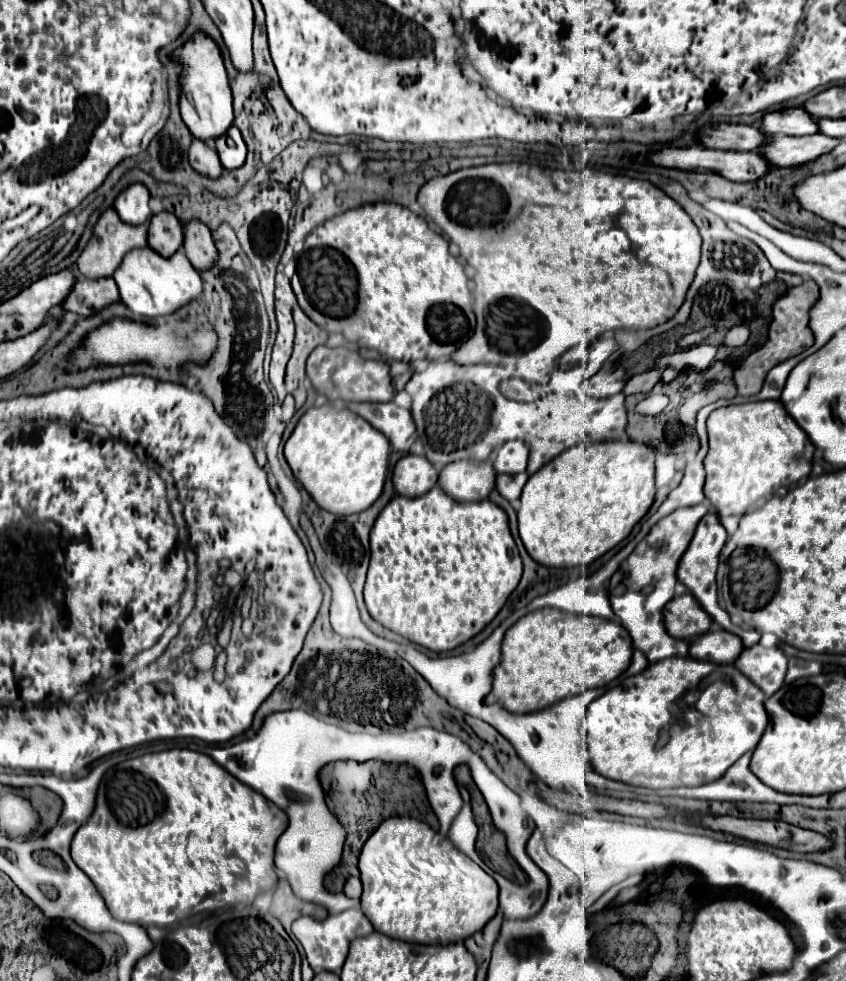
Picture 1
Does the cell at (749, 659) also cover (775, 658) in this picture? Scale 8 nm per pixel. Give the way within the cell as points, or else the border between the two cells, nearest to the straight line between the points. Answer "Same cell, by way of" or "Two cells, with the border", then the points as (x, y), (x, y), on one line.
Same cell, by way of (762, 664)

